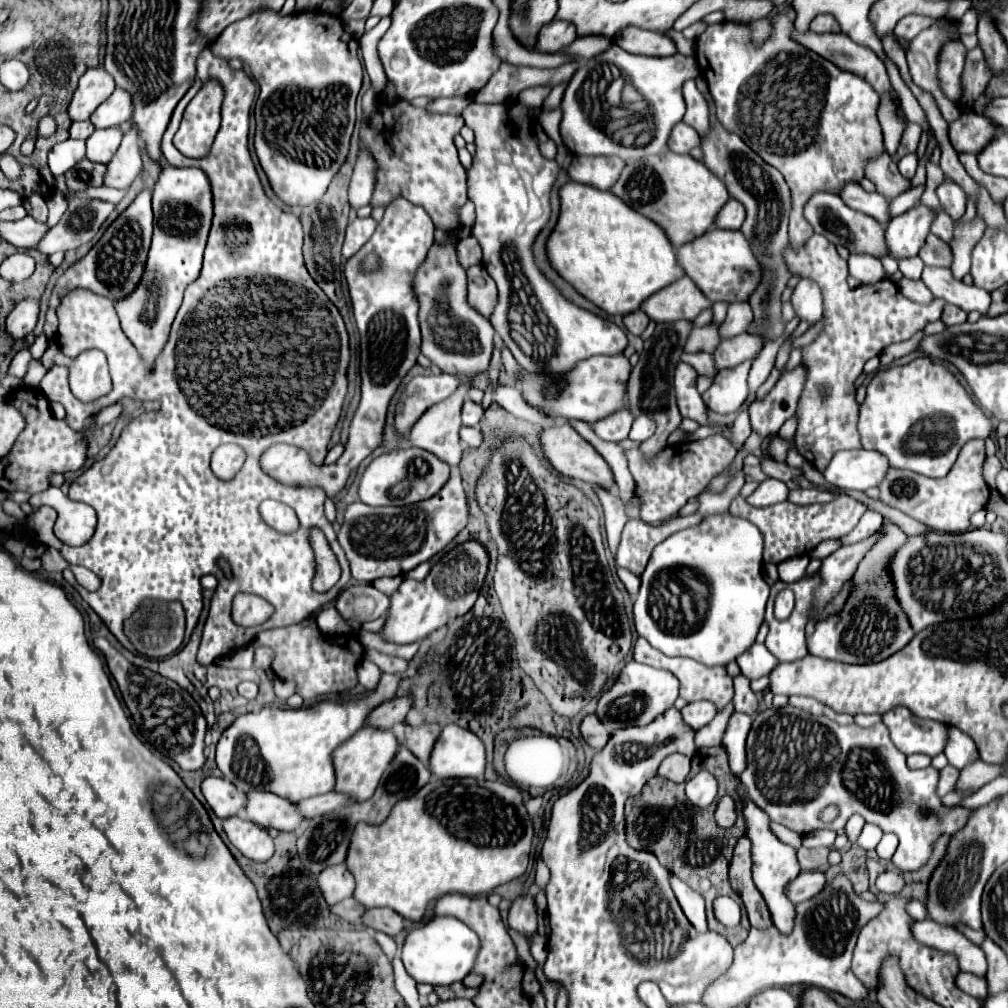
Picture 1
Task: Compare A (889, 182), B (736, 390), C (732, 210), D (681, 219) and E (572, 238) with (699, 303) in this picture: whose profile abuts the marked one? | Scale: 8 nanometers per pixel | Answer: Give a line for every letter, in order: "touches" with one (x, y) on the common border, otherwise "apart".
A: apart
B: apart
C: apart
D: apart
E: touches (660, 289)

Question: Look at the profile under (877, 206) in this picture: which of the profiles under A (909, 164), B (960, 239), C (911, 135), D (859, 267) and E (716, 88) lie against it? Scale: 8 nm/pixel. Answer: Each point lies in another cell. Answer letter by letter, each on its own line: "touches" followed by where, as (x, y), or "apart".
A: apart
B: apart
C: apart
D: apart
E: touches (848, 183)

